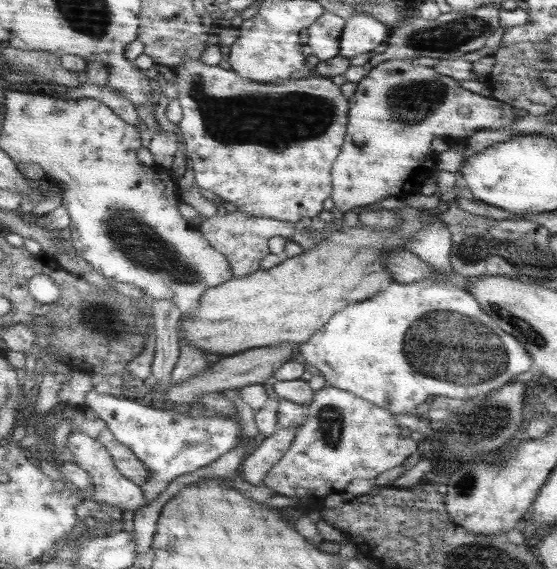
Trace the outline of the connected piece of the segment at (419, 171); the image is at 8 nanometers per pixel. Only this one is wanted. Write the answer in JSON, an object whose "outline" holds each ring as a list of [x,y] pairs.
{"outline":[[[413,59],[406,60],[384,60],[384,62],[378,63],[373,66],[366,76],[363,76],[357,83],[354,93],[348,98],[348,110],[347,110],[347,123],[345,128],[345,135],[340,147],[340,154],[336,156],[336,160],[333,160],[331,164],[330,180],[331,191],[329,197],[332,198],[333,207],[336,210],[344,213],[346,210],[352,210],[352,208],[358,208],[358,206],[368,206],[372,204],[381,204],[380,200],[384,198],[395,198],[395,196],[404,196],[409,194],[412,190],[418,188],[418,180],[422,180],[428,170],[432,170],[432,162],[435,162],[436,154],[430,149],[430,140],[432,138],[460,138],[465,140],[471,134],[474,134],[477,130],[490,129],[498,130],[503,126],[512,126],[513,122],[517,119],[514,115],[512,107],[509,104],[500,102],[492,97],[484,97],[476,93],[472,93],[458,84],[457,81],[442,76],[437,72],[434,72],[430,67],[418,65]]]}

